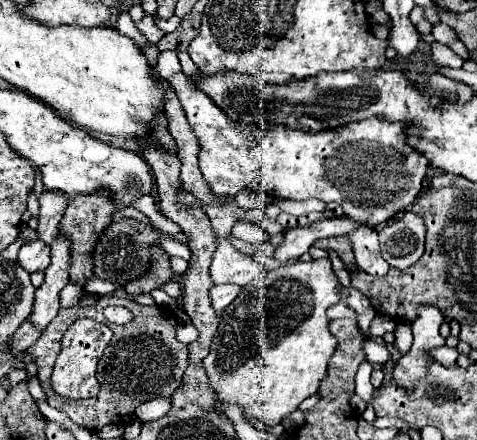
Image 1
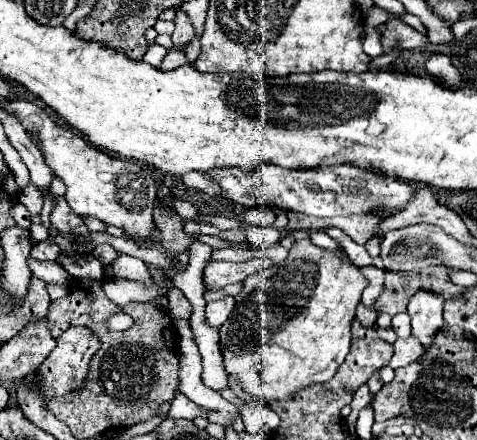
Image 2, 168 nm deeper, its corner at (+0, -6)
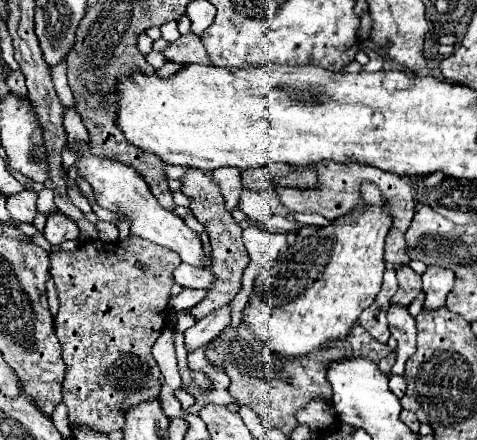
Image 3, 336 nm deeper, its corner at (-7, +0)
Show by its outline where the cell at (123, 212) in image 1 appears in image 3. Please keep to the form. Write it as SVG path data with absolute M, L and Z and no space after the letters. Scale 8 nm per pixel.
M10 72L6 84L8 84L10 92L16 92L16 96L28 96L26 84L24 84L24 74L22 72Z

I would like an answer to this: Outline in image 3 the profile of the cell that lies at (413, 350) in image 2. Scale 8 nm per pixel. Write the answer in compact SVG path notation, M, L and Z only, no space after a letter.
M392 306L388 310L388 322L390 322L392 336L398 340L392 374L402 374L406 360L416 350L416 320L408 314L404 306Z

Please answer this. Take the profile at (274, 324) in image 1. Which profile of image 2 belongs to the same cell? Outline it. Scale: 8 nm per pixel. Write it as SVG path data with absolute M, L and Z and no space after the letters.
M309 238L295 240L283 262L251 274L243 282L243 290L235 296L235 308L227 322L219 328L219 334L227 374L235 374L249 394L263 400L289 398L309 384L333 378L349 354L351 322L355 318L355 308L361 302L361 292L367 288L369 280L349 260L345 250L339 250L341 252L319 248L311 244Z

